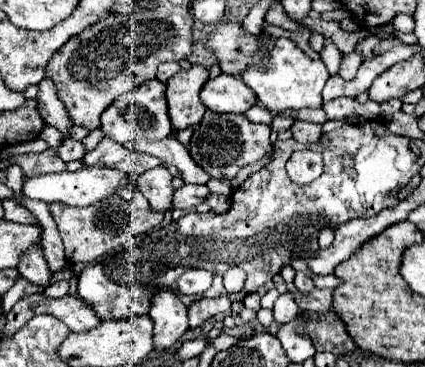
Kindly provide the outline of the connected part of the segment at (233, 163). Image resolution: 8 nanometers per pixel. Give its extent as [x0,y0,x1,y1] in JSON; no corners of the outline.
[190,112,272,178]

